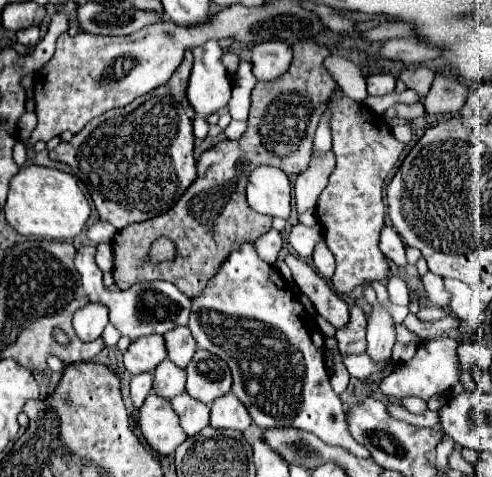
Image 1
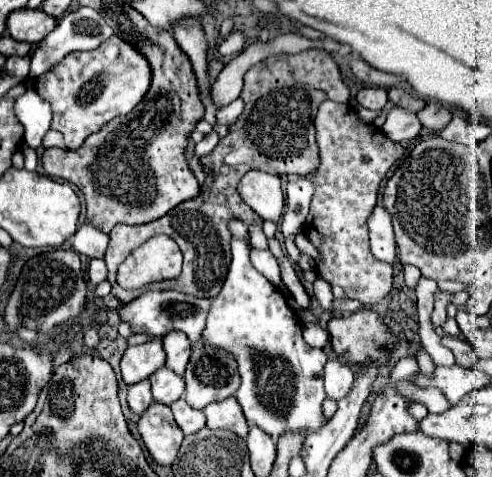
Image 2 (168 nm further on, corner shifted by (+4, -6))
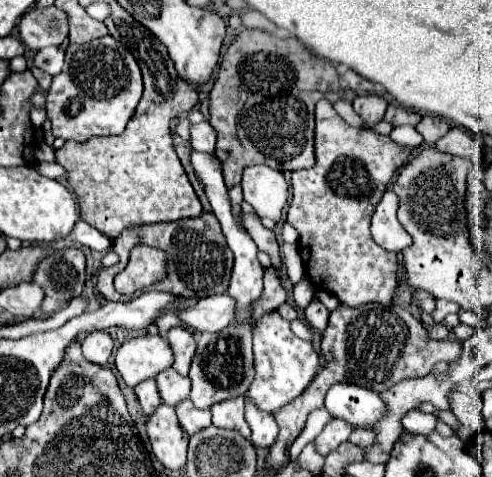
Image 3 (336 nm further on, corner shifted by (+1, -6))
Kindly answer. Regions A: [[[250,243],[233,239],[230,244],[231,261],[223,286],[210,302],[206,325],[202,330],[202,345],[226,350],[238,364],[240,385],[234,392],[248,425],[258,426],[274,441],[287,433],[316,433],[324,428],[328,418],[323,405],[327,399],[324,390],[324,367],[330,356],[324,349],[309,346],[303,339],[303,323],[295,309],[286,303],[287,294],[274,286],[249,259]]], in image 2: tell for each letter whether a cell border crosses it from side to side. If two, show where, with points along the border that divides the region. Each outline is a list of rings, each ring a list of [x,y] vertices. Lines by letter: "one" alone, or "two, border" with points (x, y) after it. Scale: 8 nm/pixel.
A: one

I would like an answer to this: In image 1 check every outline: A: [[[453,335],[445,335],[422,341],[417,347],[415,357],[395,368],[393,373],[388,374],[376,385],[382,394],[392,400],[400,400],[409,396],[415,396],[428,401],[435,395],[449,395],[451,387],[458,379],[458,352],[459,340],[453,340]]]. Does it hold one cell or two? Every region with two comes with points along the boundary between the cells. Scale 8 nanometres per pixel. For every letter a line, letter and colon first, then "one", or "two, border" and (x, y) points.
A: one

